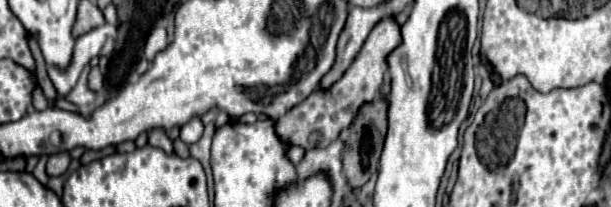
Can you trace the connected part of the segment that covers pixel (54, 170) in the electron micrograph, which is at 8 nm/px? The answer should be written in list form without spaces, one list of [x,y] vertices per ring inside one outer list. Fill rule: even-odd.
[[[61,151],[61,153],[51,155],[49,161],[47,161],[47,173],[51,177],[53,175],[63,175],[67,171],[67,167],[69,167],[69,161],[71,161],[71,157],[69,157],[67,151]]]

